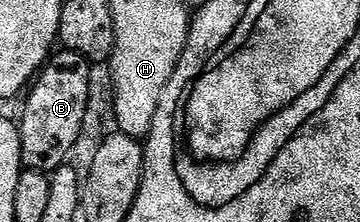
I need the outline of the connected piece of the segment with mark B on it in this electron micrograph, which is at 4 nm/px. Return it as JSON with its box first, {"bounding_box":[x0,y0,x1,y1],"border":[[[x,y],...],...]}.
{"bounding_box":[17,48,92,175],"border":[[[60,48],[39,70],[26,94],[23,118],[17,121],[24,169],[50,175],[68,164],[67,156],[74,151],[83,133],[87,108],[91,105],[91,69],[92,62],[73,51]]]}

